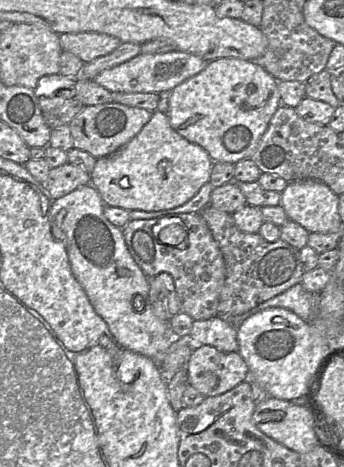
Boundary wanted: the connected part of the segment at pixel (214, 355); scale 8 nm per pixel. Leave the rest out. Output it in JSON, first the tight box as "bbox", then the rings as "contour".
{"bbox":[188,346,249,397],"contour":[[[213,346],[195,348],[188,361],[188,384],[205,397],[224,394],[249,378],[246,362],[238,352],[221,352]]]}

